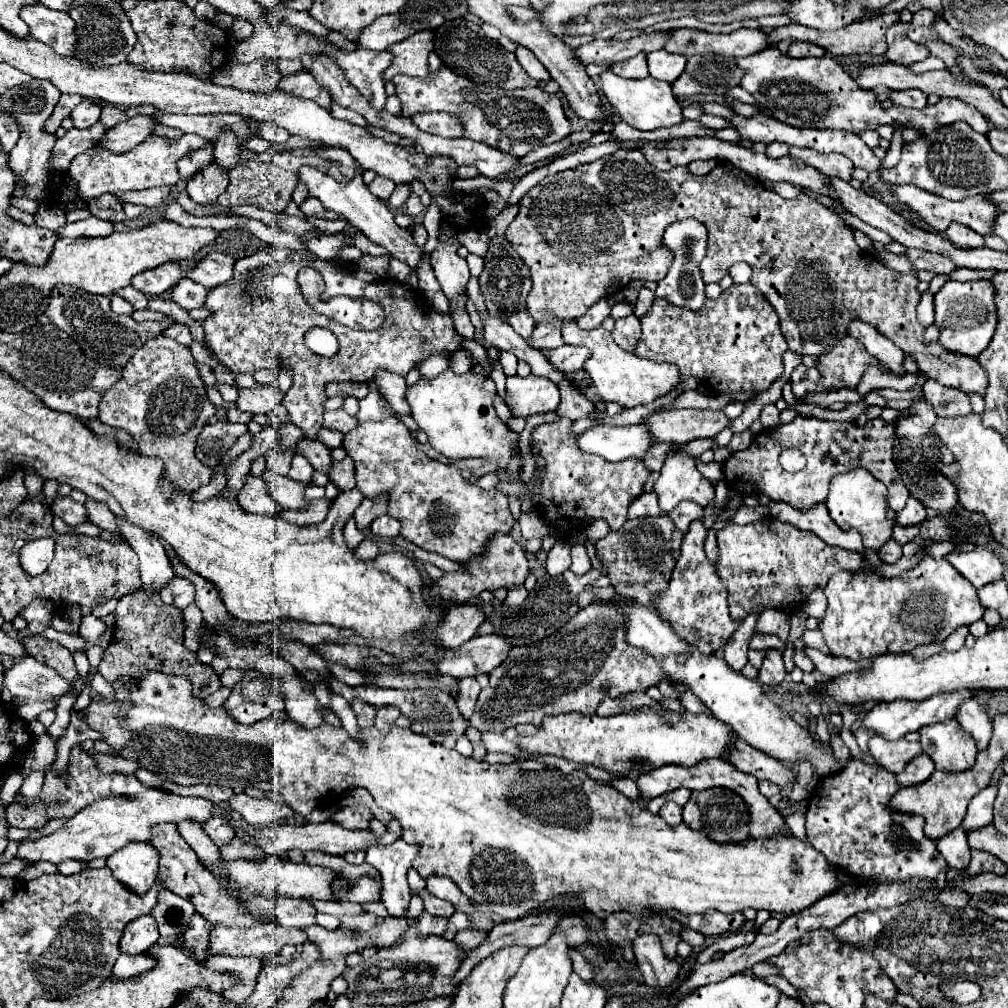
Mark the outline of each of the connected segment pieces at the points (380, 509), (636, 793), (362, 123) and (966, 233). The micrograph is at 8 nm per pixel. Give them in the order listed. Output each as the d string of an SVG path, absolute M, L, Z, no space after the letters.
M382 493L378 497L366 497L360 507L354 511L354 519L356 519L356 525L358 529L368 529L370 523L380 517L382 513L386 513L386 507L388 507L388 495Z
M622 777L622 779L612 779L612 787L620 789L630 801L640 801L642 795L640 795L640 789L636 785L636 779L628 779L628 777Z
M332 101L330 107L330 114L337 119L346 120L352 124L358 125L360 127L366 127L368 125L367 121L360 114L340 107L337 103Z
M952 223L944 235L958 247L964 247L964 249L972 249L976 245L984 245L984 237L982 235L976 235L972 229L960 225L960 223Z

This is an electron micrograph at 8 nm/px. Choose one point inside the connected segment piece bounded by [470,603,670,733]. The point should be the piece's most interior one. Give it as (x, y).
(571, 671)

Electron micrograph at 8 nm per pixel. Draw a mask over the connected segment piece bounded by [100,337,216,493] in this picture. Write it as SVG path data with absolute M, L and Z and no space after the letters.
M170 337L152 339L140 347L124 367L122 379L100 401L100 421L128 431L142 455L160 457L166 477L186 493L208 485L212 479L213 468L202 465L194 455L194 441L214 411L190 349Z

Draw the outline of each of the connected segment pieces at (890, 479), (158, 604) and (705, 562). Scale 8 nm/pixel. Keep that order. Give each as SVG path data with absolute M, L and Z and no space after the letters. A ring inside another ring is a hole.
M796 417L788 425L778 425L774 429L760 431L752 445L746 451L736 451L724 463L724 481L730 491L740 495L756 495L764 493L772 501L784 501L798 511L808 511L816 503L824 503L828 497L830 479L838 473L848 473L858 467L868 469L878 481L888 487L888 503L894 511L904 509L910 493L904 487L900 473L894 465L892 447L896 437L896 425L890 425L882 419L872 419L864 427L856 423L840 423L840 421L822 421L816 417ZM782 449L800 449L806 457L806 467L798 473L788 473L778 463Z
M144 589L132 593L132 597L122 597L118 601L118 607L114 611L114 639L110 647L104 651L102 661L98 665L98 673L106 681L124 681L126 685L132 685L144 671L160 671L160 673L170 673L170 675L182 675L192 683L192 695L198 699L204 699L212 695L220 687L220 677L212 671L210 665L202 665L196 657L196 653L188 651L184 647L184 623L180 621L182 611L174 609L172 605L162 603L160 597L148 597Z
M694 521L688 533L684 535L682 551L672 571L672 579L668 587L656 595L652 611L656 611L660 619L668 621L682 641L696 647L702 655L710 655L726 645L726 641L738 629L738 623L732 621L728 615L728 589L720 581L716 567L704 553L704 537L706 527L702 525L702 521Z

